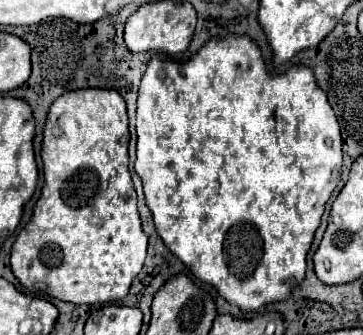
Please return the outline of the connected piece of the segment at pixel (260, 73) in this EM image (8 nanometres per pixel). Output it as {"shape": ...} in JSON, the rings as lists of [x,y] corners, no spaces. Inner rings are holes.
{"shape":[[[229,34],[225,38],[211,38],[201,50],[197,50],[187,62],[163,60],[155,54],[141,78],[139,98],[137,98],[137,158],[135,172],[143,180],[145,200],[153,212],[153,220],[165,246],[187,264],[187,268],[203,282],[215,286],[219,294],[237,304],[241,310],[257,310],[269,302],[285,300],[291,288],[305,278],[305,258],[311,248],[315,230],[319,228],[327,200],[331,198],[335,186],[341,178],[341,126],[331,110],[327,94],[317,86],[315,74],[307,66],[293,66],[283,74],[269,72],[261,48],[249,34]]]}

